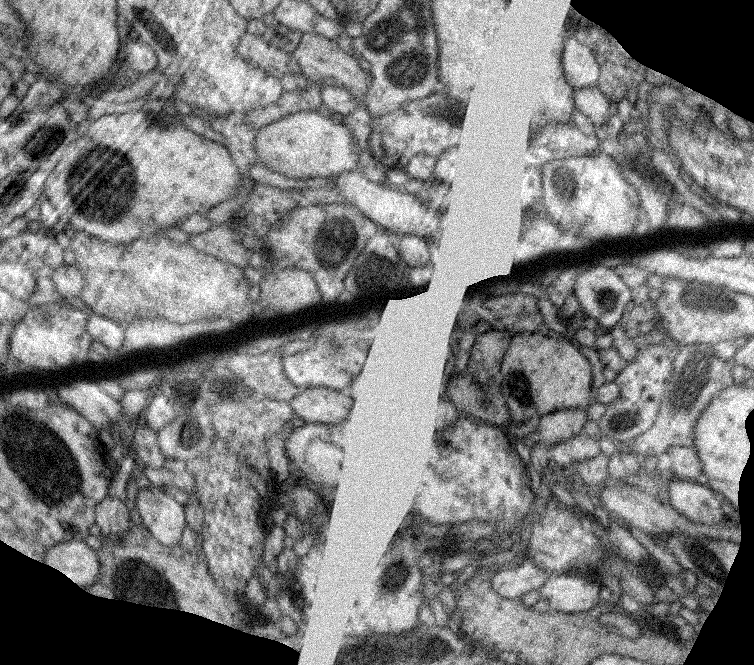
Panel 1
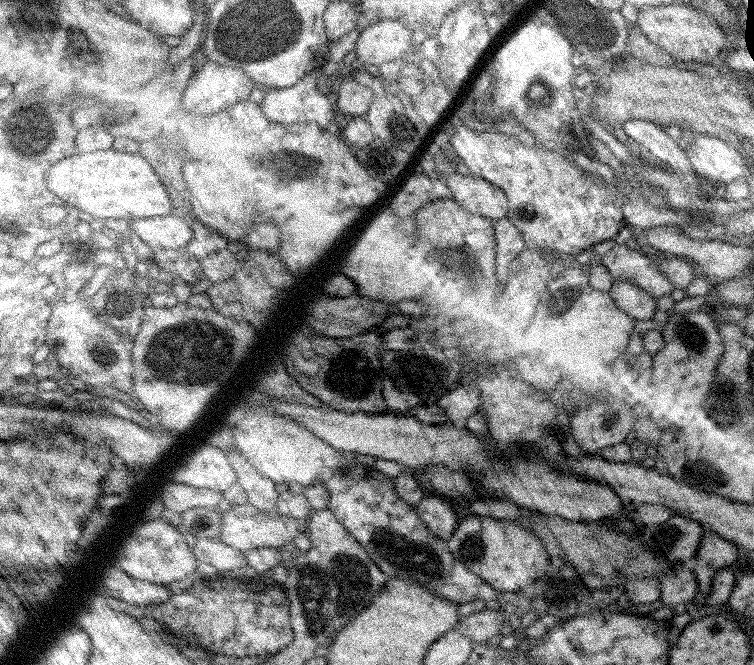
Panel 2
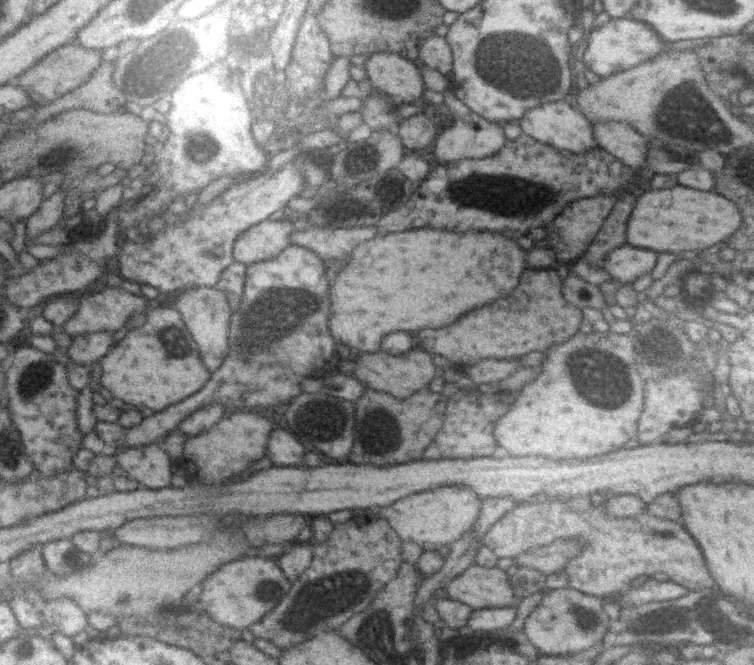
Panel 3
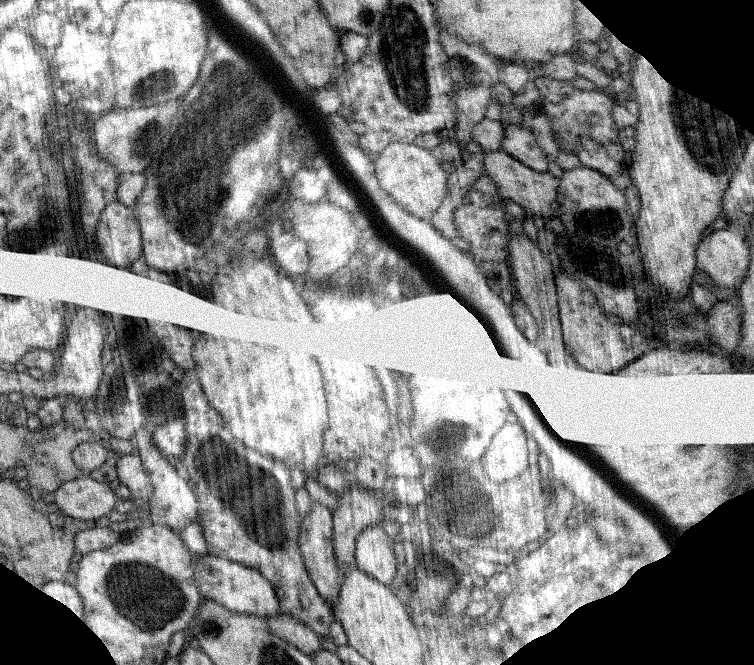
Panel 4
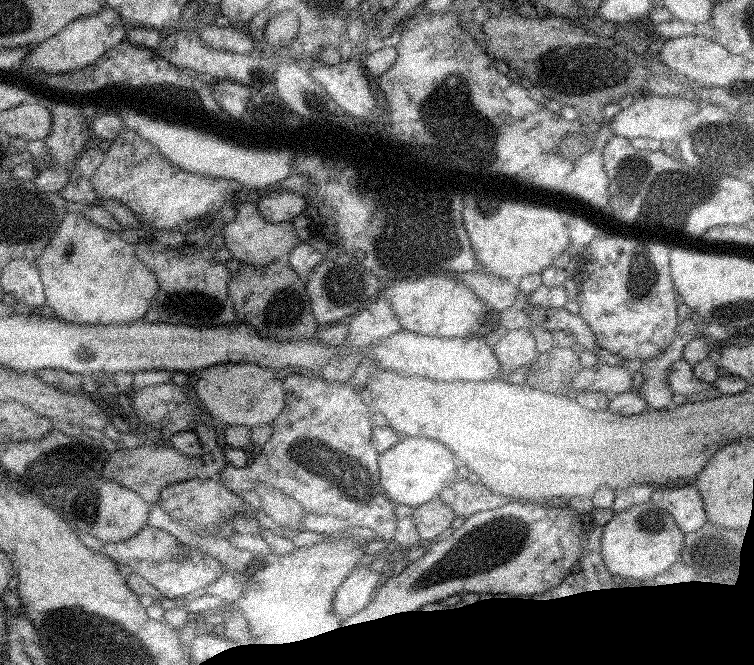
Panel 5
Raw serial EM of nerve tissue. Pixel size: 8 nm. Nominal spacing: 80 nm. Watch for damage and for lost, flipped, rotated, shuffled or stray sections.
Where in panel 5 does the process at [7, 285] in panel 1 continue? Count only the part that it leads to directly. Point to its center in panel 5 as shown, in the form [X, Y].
[30, 123]

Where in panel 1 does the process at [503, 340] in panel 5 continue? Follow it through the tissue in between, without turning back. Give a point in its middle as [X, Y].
[602, 294]

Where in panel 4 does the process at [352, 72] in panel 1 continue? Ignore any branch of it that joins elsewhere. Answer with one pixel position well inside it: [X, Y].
[532, 190]

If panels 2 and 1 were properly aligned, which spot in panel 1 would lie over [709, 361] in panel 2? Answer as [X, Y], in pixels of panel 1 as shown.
[657, 402]

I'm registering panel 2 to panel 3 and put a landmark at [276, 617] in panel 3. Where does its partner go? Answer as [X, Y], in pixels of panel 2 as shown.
[460, 579]

